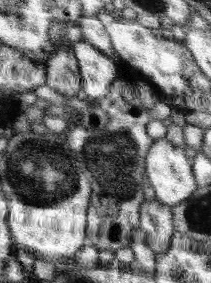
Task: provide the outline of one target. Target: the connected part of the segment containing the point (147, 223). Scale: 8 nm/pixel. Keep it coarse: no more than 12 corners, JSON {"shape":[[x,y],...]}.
{"shape":[[141,203],[139,226],[155,254],[167,252],[173,208]]}

